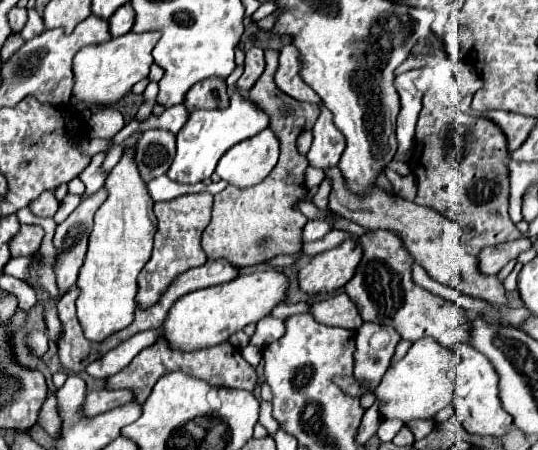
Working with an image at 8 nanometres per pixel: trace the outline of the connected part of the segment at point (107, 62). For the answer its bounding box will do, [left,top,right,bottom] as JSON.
[73,31,159,107]

